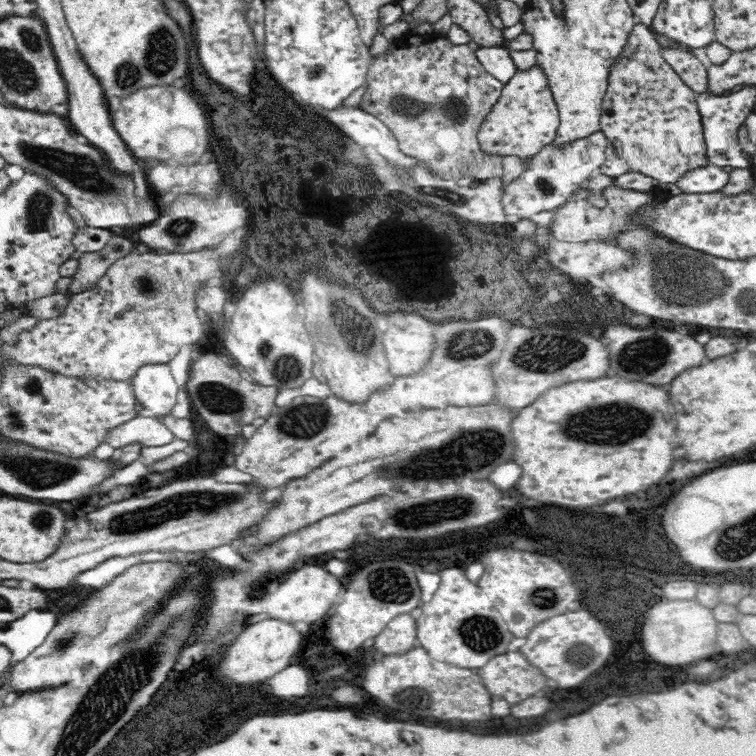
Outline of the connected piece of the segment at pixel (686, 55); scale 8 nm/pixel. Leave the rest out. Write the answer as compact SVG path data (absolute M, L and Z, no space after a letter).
M674 44L662 48L661 51L664 60L695 93L710 93L707 69L691 49Z

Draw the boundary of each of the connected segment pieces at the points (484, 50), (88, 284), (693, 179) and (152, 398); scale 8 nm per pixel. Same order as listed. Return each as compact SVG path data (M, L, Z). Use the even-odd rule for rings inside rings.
M500 45L479 47L474 51L474 56L476 56L476 60L484 67L484 70L501 83L509 81L517 69L516 63L512 60L508 49Z
M114 234L104 249L97 252L77 254L80 268L74 274L73 284L66 296L72 297L74 294L90 290L101 276L110 268L111 264L116 263L121 257L129 254L134 250L130 240L124 238L122 234Z
M706 165L686 172L676 185L689 195L711 195L720 192L728 184L730 175L723 167Z
M166 362L140 365L130 380L133 394L142 409L138 416L166 416L176 404L178 384Z

